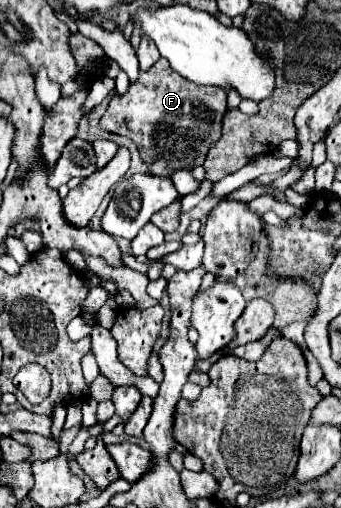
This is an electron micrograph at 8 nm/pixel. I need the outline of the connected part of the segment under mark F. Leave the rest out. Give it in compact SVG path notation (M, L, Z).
M159 58L149 70L139 72L137 82L129 84L125 94L115 94L99 126L107 132L131 138L149 174L171 178L177 170L203 166L207 150L221 138L221 120L227 112L227 94L213 86L189 84L173 74L169 62Z

